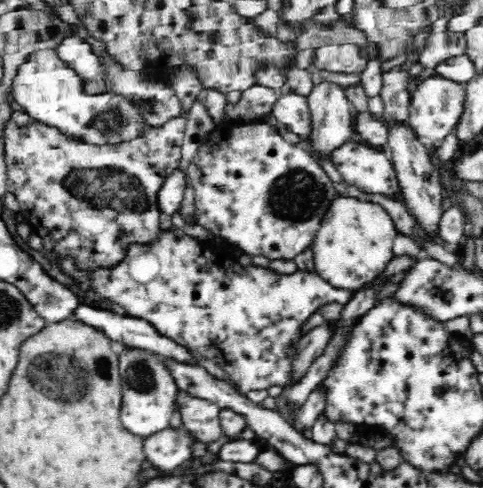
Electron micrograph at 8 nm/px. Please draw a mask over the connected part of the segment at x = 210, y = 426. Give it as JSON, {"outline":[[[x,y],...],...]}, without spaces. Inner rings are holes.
{"outline":[[[178,390],[174,400],[177,412],[181,414],[182,428],[195,439],[215,442],[220,438],[219,411],[214,402],[187,391]]]}

